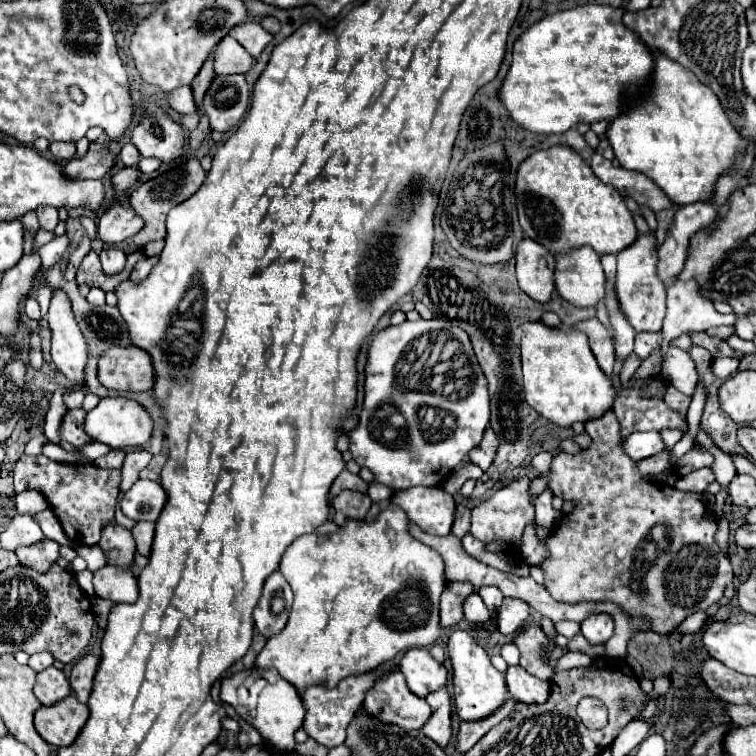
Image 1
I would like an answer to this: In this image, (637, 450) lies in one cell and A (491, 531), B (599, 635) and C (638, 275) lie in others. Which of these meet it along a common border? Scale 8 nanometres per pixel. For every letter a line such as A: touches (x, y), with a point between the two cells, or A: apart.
A: apart
B: apart
C: apart

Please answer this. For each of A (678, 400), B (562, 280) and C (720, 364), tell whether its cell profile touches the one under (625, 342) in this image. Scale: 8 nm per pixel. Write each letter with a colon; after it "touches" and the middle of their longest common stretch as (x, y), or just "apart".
A: apart
B: touches (605, 290)
C: apart

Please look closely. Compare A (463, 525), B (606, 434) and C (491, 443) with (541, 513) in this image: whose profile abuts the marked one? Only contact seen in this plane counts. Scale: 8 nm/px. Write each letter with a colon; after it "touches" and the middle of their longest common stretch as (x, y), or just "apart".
A: apart
B: touches (556, 523)
C: apart

